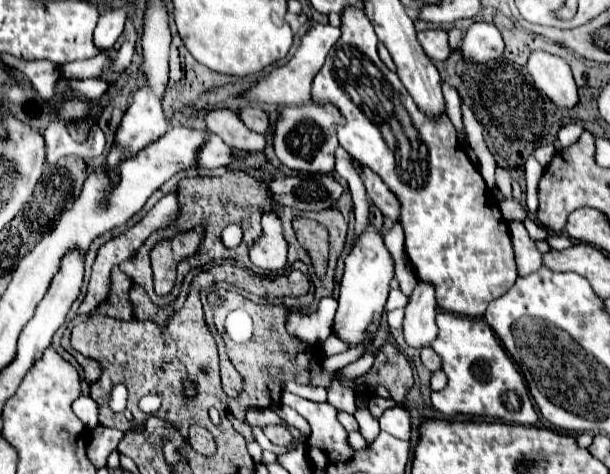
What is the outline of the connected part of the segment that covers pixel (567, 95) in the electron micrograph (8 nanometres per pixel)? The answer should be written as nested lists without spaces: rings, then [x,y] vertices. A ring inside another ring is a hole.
[[[533,50],[527,60],[527,70],[537,88],[541,88],[555,106],[571,108],[577,104],[577,86],[571,68],[563,58],[543,50]]]

